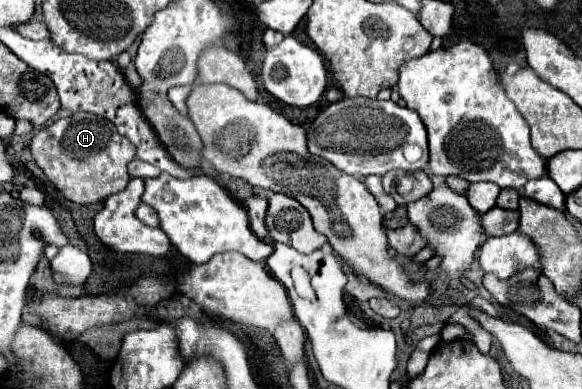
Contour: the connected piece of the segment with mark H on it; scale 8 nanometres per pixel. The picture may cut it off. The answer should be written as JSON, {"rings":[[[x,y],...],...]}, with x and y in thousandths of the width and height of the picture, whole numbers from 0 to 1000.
{"rings":[[[148,288],[103,303],[62,339],[52,365],[52,391],[86,468],[131,524],[165,524],[213,488],[223,463],[216,427],[234,401],[230,370],[210,355],[189,308]]]}

